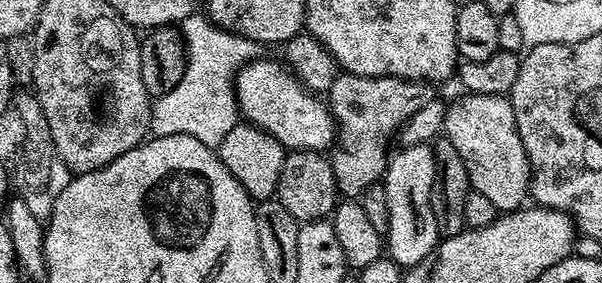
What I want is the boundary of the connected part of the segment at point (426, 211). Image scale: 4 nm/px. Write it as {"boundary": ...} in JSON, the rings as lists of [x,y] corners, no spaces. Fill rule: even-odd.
{"boundary":[[[429,144],[400,147],[389,158],[382,180],[386,189],[386,209],[388,210],[388,229],[386,232],[386,251],[395,263],[411,265],[430,255],[442,236],[438,221],[434,221],[432,190],[436,180],[434,150]]]}

